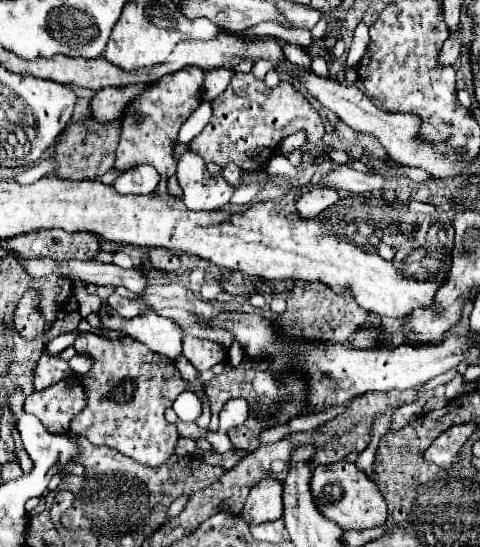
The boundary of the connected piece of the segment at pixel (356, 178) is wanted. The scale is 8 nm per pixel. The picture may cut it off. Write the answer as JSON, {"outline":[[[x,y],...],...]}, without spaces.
{"outline":[[[345,163],[345,165],[331,167],[329,173],[321,177],[319,185],[327,185],[327,187],[333,185],[349,193],[361,193],[361,191],[371,191],[371,189],[383,189],[383,179],[373,173],[357,171],[349,163]]]}

